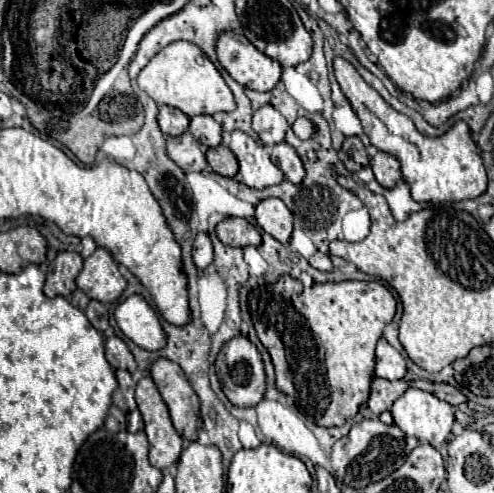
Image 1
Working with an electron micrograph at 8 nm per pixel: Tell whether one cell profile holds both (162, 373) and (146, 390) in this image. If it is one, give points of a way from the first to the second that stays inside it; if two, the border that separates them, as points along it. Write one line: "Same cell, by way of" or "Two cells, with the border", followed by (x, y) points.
Two cells, with the border (147, 373), (153, 379), (155, 386), (159, 389), (165, 404), (168, 406), (173, 426), (179, 431), (179, 434), (181, 434), (186, 442)

